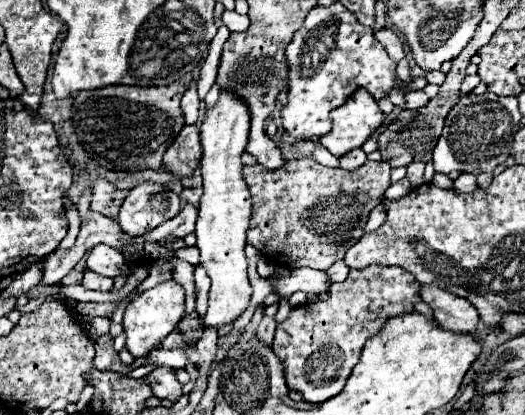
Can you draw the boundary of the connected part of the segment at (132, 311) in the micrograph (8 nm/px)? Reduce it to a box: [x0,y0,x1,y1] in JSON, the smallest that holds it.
[122,280,184,358]

